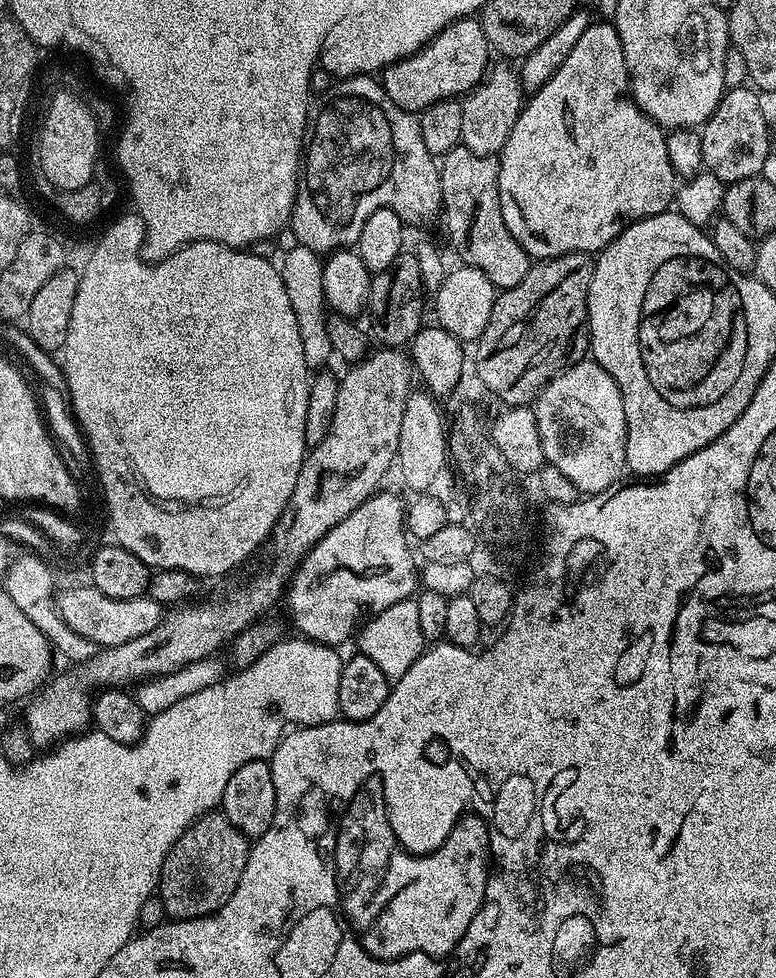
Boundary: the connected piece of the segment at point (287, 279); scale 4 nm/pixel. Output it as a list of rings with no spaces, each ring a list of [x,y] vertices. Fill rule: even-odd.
[[[293,243],[292,249],[284,256],[284,261],[279,261],[280,277],[290,294],[290,306],[294,306],[294,318],[298,318],[298,334],[302,334],[302,354],[306,358],[309,369],[323,369],[324,363],[334,356],[330,334],[327,333],[326,301],[324,298],[324,260],[321,253],[310,250],[304,244]]]

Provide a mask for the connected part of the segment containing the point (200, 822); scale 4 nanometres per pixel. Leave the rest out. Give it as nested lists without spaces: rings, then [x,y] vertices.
[[[213,810],[199,816],[192,825],[172,844],[166,854],[166,862],[160,871],[158,895],[164,903],[164,911],[173,921],[197,920],[200,916],[211,916],[234,894],[238,882],[242,878],[242,870],[246,870],[249,837],[244,836],[224,816],[223,811]]]

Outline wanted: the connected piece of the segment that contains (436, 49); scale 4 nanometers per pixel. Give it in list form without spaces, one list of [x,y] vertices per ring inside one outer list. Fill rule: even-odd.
[[[465,18],[451,21],[448,27],[442,28],[429,44],[419,48],[412,56],[399,60],[397,64],[391,64],[389,68],[384,69],[382,73],[384,93],[390,98],[390,102],[394,102],[394,106],[402,110],[413,114],[425,112],[427,108],[442,100],[460,98],[471,92],[484,79],[490,67],[488,52],[490,53],[490,45],[484,34],[484,25],[479,19]]]

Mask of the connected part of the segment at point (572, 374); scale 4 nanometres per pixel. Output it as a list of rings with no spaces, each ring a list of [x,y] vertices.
[[[585,358],[581,364],[576,364],[573,368],[565,367],[555,381],[555,388],[556,396],[550,397],[548,404],[556,408],[556,412],[541,411],[536,417],[540,427],[545,461],[551,467],[562,470],[562,474],[566,474],[566,478],[574,482],[574,486],[581,494],[600,494],[617,487],[621,483],[620,475],[628,468],[626,458],[628,422],[624,409],[624,396],[614,382],[614,378],[610,378],[610,374],[601,364],[591,358]]]

